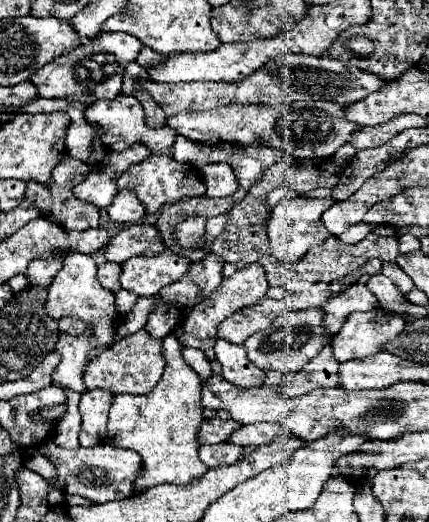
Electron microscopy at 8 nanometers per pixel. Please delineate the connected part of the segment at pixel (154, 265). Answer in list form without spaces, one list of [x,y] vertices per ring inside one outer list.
[[[164,245],[162,253],[154,257],[132,257],[130,261],[124,261],[120,283],[122,289],[134,291],[138,297],[150,297],[162,287],[180,281],[188,273],[190,263],[188,257],[174,253]]]

